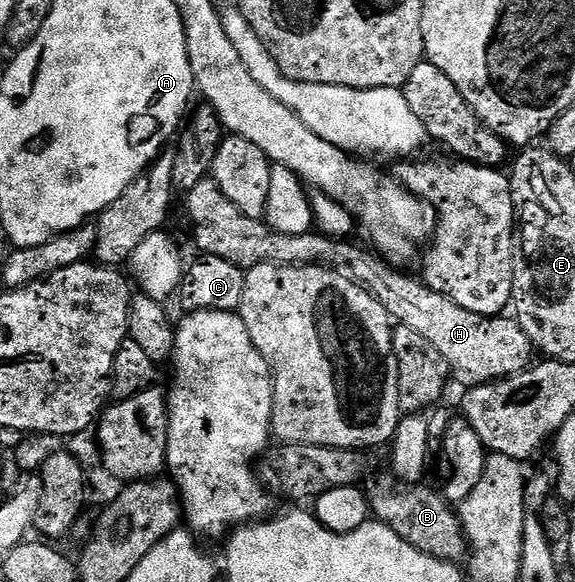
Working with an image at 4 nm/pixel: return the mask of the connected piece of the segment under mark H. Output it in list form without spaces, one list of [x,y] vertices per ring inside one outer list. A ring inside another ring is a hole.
[[[211,178],[198,182],[186,194],[188,200],[188,220],[192,223],[192,236],[203,255],[226,258],[234,266],[250,269],[259,264],[323,264],[325,268],[350,278],[350,282],[361,284],[392,317],[396,324],[410,326],[410,330],[422,334],[438,354],[448,363],[451,379],[464,384],[465,389],[477,388],[479,384],[491,384],[493,380],[503,380],[529,367],[528,335],[507,315],[483,316],[474,310],[462,310],[443,292],[430,290],[423,279],[403,276],[399,267],[381,258],[375,251],[367,252],[356,244],[348,244],[347,239],[325,236],[316,230],[301,236],[287,236],[276,232],[264,220],[246,218]]]

